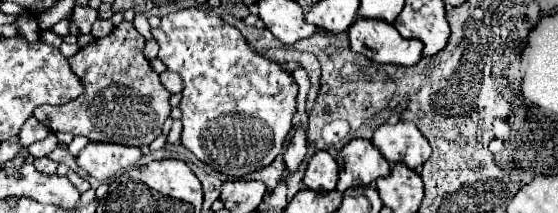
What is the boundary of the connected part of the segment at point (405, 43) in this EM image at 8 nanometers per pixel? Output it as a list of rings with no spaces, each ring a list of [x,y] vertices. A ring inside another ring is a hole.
[[[356,19],[348,29],[350,49],[360,53],[376,63],[392,65],[416,65],[422,57],[422,43],[416,39],[404,39],[394,25],[374,21],[374,19]]]

